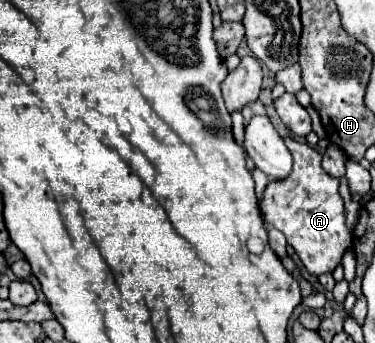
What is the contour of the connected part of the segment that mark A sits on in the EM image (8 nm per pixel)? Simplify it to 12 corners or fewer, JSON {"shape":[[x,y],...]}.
{"shape":[[286,138],[294,170],[262,198],[314,276],[334,272],[352,232],[322,154]]}

